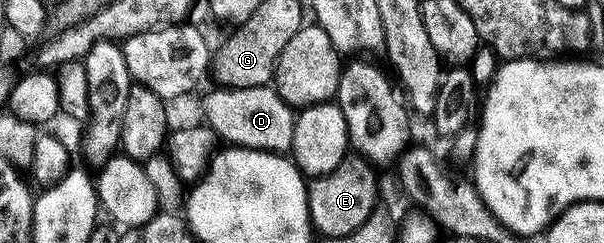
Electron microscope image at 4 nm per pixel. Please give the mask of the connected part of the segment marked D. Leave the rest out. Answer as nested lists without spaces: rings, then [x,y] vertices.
[[[264,84],[250,88],[222,88],[214,87],[214,92],[209,92],[201,100],[201,112],[204,123],[226,145],[238,148],[257,148],[261,152],[276,152],[285,154],[293,147],[295,122],[297,121],[294,109],[277,93],[276,87]]]

